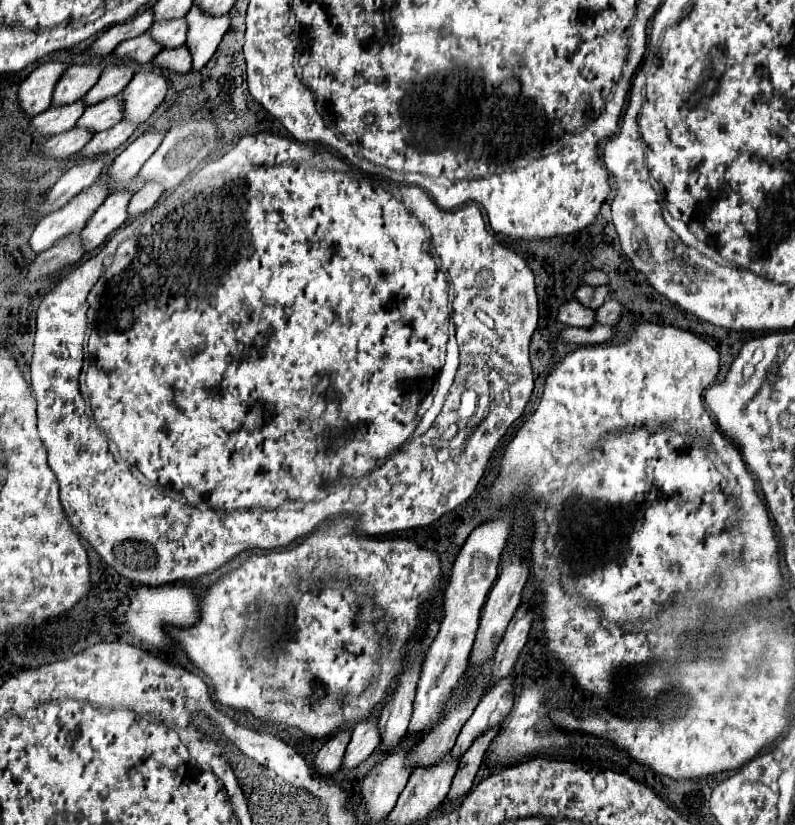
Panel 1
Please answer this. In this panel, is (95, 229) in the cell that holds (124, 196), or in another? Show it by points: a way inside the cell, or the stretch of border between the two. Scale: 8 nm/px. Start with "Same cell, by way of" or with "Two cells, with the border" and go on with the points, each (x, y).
Same cell, by way of (105, 228)

